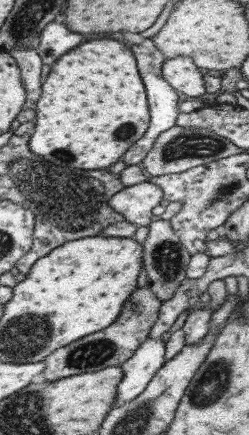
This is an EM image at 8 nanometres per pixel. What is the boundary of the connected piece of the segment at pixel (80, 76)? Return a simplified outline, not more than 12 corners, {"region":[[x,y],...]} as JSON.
{"region":[[117,39],[57,61],[31,147],[107,169],[152,122]]}

